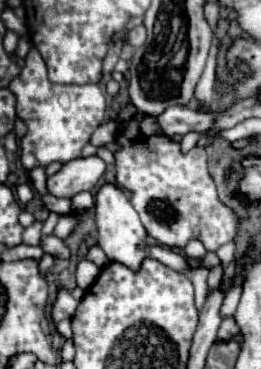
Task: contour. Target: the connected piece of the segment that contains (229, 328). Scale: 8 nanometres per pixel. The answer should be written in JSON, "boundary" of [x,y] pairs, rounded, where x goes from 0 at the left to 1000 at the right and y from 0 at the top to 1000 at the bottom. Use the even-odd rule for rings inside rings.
{"boundary":[[[862,859],[854,875],[847,875],[847,886],[839,886],[831,924],[877,924],[877,919],[893,919],[908,908],[916,908],[916,886],[908,886],[900,864],[893,859]]]}

